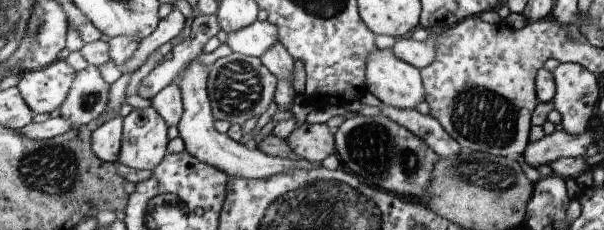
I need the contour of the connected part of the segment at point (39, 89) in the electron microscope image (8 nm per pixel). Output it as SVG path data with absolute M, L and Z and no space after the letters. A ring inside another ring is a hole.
M64 59L40 70L23 71L20 77L17 88L36 114L50 114L62 106L76 80L74 70Z

